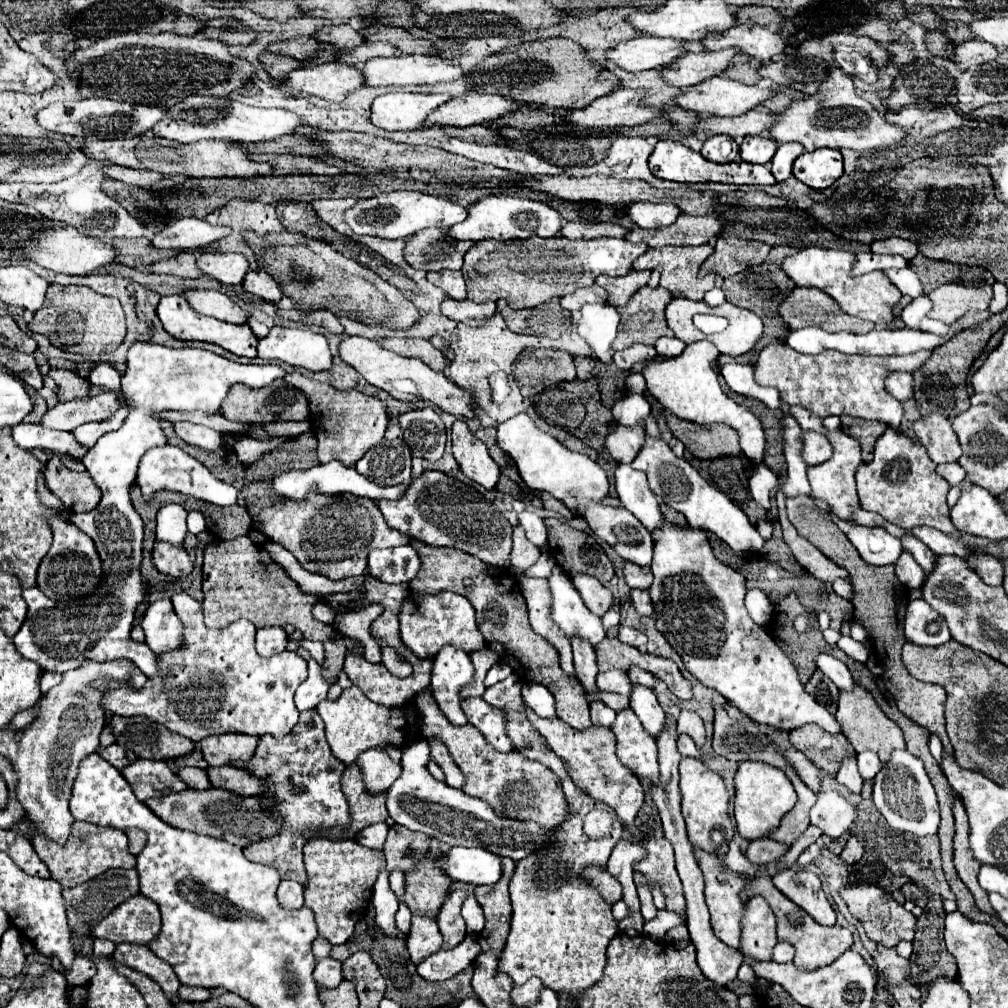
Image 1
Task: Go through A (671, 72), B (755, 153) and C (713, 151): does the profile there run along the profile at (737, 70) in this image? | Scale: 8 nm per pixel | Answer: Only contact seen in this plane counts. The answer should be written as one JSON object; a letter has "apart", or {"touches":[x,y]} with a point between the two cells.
{"A":{"touches":[730,63]},"B":"apart","C":"apart"}

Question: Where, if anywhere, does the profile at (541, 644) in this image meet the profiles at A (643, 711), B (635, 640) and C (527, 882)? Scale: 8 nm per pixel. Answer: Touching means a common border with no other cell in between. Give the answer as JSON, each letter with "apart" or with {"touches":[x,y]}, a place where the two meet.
{"A":"apart","B":"apart","C":{"touches":[517,677]}}

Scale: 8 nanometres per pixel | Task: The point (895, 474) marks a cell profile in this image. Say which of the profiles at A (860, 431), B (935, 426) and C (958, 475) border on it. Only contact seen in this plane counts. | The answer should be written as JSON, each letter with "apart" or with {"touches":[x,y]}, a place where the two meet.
{"A":{"touches":[874,446]},"B":{"touches":[927,453]},"C":{"touches":[941,475]}}

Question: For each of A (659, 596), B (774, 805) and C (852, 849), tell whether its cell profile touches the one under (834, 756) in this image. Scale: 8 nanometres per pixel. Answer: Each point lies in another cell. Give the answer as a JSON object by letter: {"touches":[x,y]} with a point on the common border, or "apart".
{"A":{"touches":[817,725]},"B":"apart","C":"apart"}

